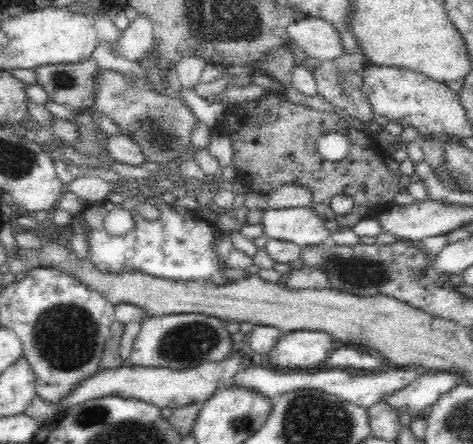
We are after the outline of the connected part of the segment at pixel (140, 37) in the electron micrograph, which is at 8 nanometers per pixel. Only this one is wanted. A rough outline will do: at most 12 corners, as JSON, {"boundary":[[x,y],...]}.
{"boundary":[[138,16],[120,39],[116,56],[139,64],[153,46],[152,22]]}

